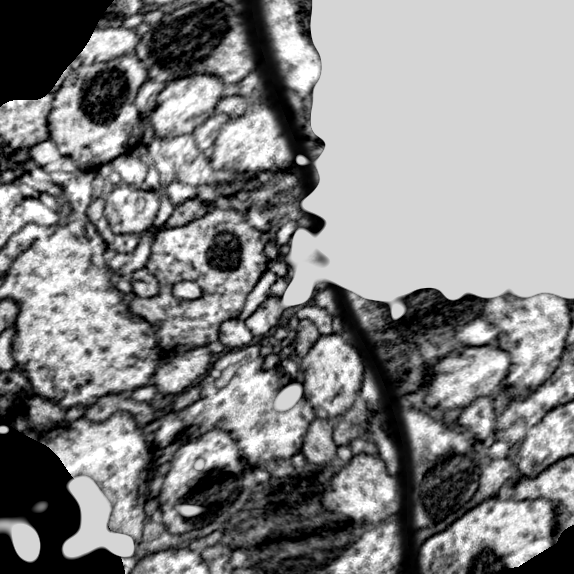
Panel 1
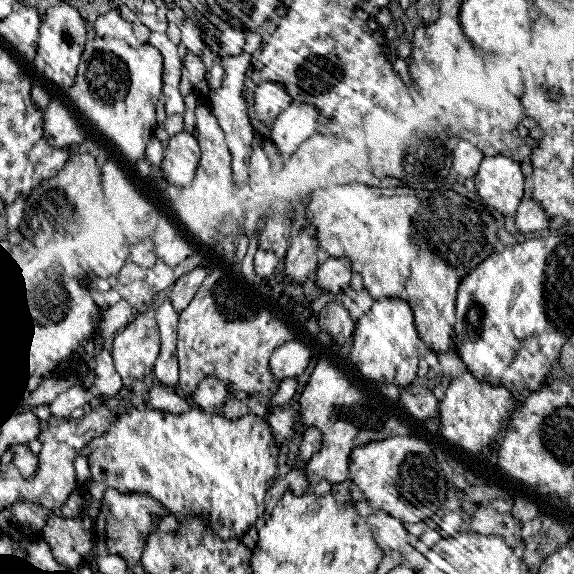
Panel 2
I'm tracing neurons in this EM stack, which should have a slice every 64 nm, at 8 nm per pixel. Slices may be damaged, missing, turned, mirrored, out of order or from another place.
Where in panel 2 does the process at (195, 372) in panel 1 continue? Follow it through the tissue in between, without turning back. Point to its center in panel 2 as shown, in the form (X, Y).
(283, 422)

